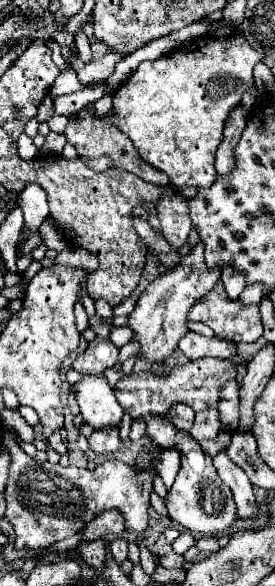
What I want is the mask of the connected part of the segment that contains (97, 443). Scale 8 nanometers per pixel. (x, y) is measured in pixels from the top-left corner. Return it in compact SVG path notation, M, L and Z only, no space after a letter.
M109 426L103 430L95 430L89 436L89 446L93 452L113 452L121 446L119 426Z

